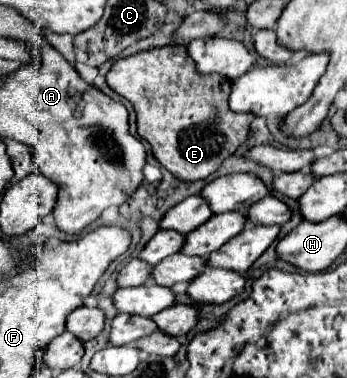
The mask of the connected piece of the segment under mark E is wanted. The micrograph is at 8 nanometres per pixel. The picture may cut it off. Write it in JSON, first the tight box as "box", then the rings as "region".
{"box":[106,45,254,183],"region":[[[166,45],[150,51],[136,53],[126,59],[118,59],[106,75],[106,83],[120,97],[128,99],[136,111],[138,135],[152,145],[152,153],[158,163],[168,169],[176,179],[192,183],[198,179],[206,179],[214,171],[220,169],[222,161],[230,157],[248,137],[250,123],[254,115],[234,113],[228,107],[228,79],[220,75],[198,75],[194,63],[186,55],[186,47]]]}

